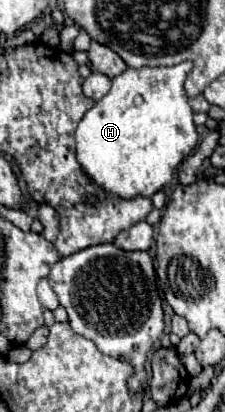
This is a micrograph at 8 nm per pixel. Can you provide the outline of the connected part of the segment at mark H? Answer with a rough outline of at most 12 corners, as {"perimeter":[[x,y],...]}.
{"perimeter":[[193,62],[127,68],[75,130],[97,186],[151,198],[199,142]]}

